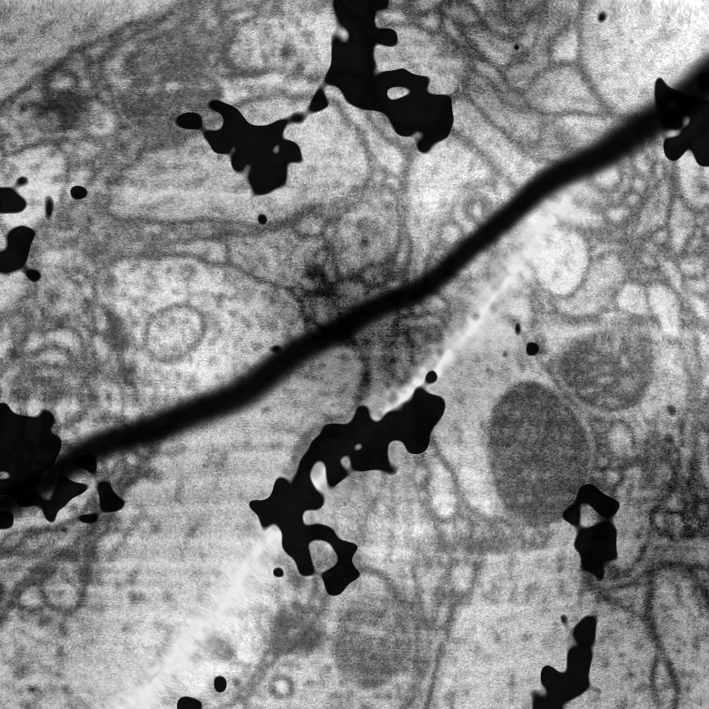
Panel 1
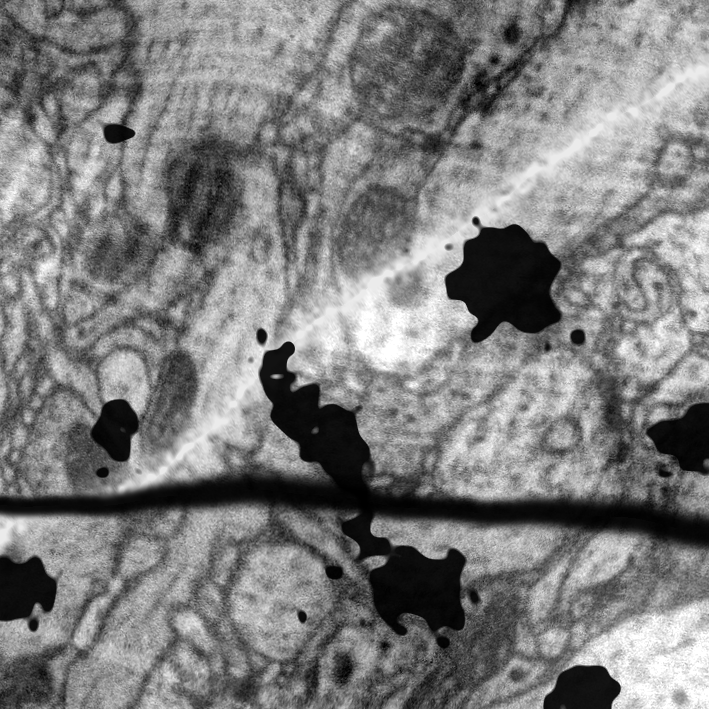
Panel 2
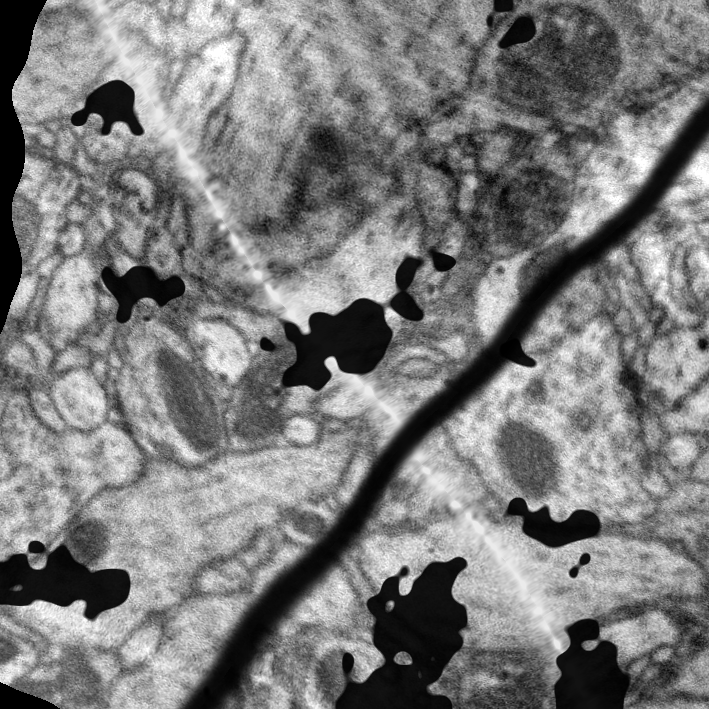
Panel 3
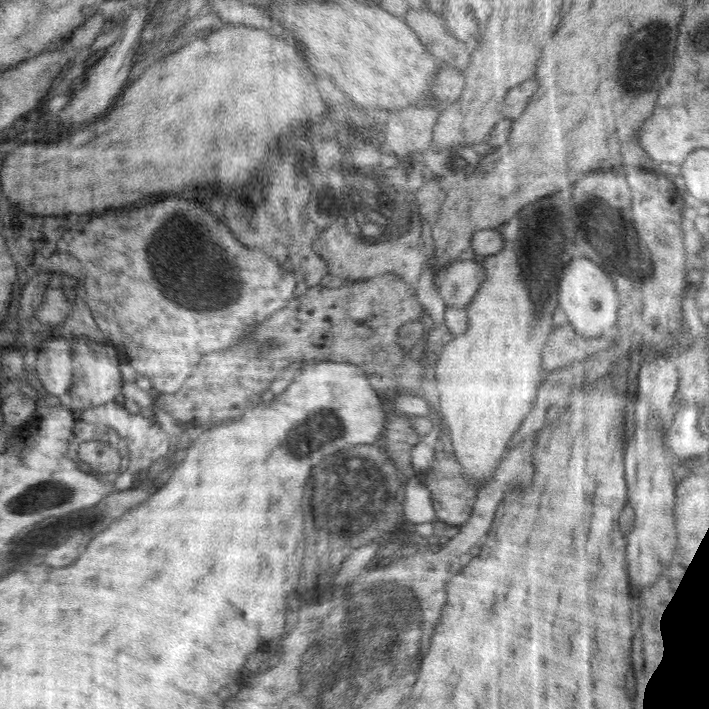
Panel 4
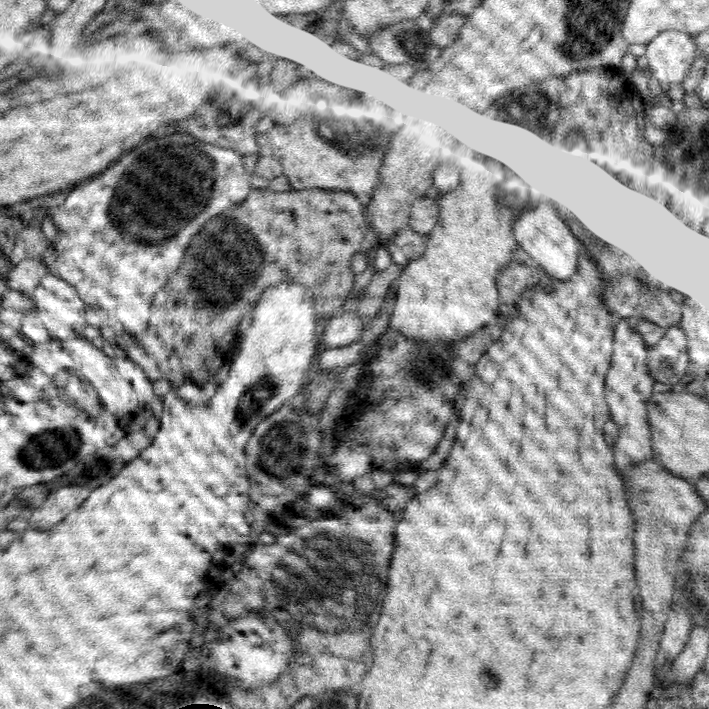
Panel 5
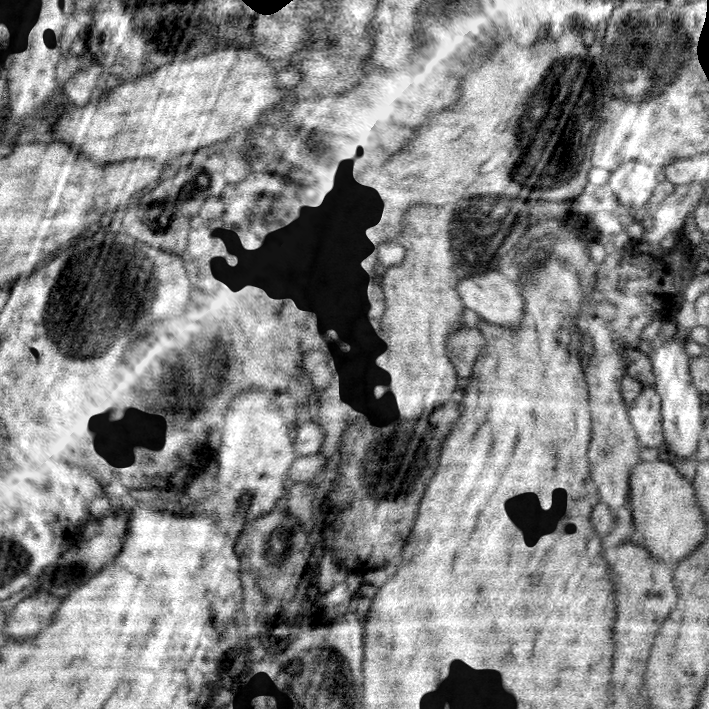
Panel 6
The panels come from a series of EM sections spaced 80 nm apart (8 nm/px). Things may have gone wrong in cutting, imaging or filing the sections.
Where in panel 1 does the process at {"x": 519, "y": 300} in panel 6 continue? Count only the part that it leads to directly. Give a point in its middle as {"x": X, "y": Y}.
{"x": 560, "y": 262}

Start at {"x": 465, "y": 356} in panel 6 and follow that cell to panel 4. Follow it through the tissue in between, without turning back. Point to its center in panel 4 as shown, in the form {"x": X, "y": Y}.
{"x": 561, "y": 348}

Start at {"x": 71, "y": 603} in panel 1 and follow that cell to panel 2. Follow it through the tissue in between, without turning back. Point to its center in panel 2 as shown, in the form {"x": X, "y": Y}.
{"x": 673, "y": 163}

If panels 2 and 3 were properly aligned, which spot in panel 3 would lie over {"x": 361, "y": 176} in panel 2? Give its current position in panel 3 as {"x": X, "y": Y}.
{"x": 516, "y": 161}

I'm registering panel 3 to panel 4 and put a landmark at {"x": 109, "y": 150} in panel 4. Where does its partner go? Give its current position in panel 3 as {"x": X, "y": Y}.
{"x": 601, "y": 587}

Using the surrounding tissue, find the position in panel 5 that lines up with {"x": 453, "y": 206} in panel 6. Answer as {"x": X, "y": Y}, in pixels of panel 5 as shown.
{"x": 497, "y": 90}

